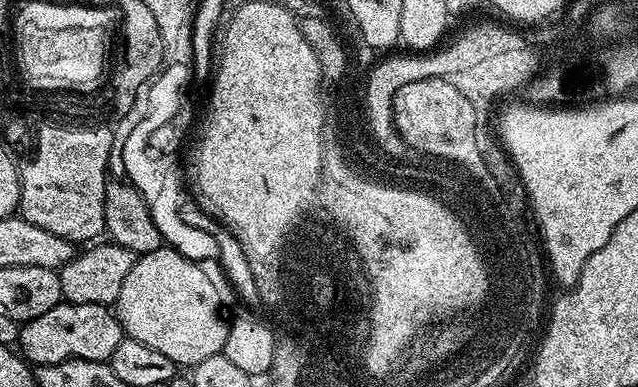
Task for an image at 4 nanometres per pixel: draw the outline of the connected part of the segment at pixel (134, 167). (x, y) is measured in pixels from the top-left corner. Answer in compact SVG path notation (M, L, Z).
M171 62L150 81L151 96L147 100L147 113L133 134L125 138L123 157L125 176L145 198L157 230L161 230L164 241L176 248L185 258L196 262L214 261L218 257L217 238L213 234L197 230L181 222L178 210L185 200L185 176L181 171L179 147L191 120L191 108L187 105L187 83L193 80L192 65L187 62Z

